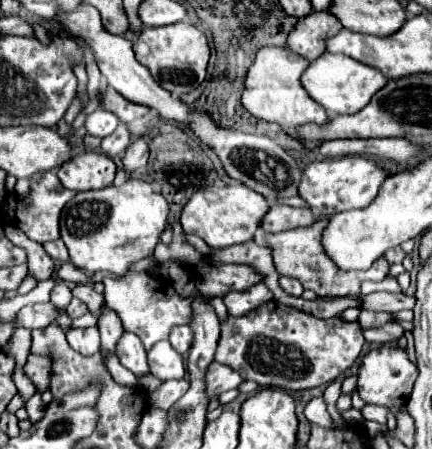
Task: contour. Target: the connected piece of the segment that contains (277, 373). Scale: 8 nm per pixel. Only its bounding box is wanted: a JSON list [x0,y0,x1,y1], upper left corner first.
[215,301,365,391]

